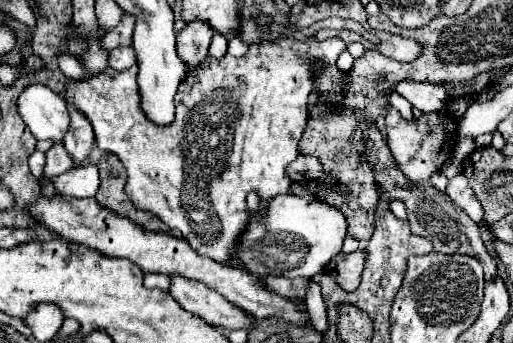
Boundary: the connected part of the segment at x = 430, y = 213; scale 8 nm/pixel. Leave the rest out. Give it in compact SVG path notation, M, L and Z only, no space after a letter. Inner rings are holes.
M369 124L363 132L363 140L365 140L365 156L369 160L369 166L373 168L373 176L375 176L375 184L379 188L379 198L381 200L401 200L407 208L409 214L409 224L413 234L423 236L427 240L433 242L435 252L443 254L457 254L457 252L465 252L473 258L477 258L483 264L485 270L485 280L493 280L497 278L497 266L495 260L489 256L487 248L481 240L479 234L479 226L459 208L451 202L451 198L445 192L439 192L437 188L433 188L427 180L421 182L413 182L409 178L405 178L405 174L401 174L401 170L397 168L397 162L393 158L393 154L389 152L387 142L383 140L381 130L375 124Z

